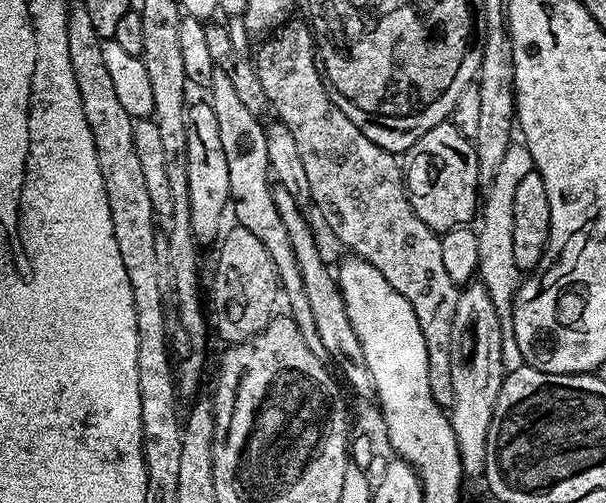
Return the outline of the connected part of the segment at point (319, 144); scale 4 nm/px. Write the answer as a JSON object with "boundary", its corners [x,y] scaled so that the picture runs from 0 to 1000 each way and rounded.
{"boundary":[[[482,34],[424,91],[429,95],[419,107],[419,131],[426,161],[432,161],[444,215],[455,219],[454,235],[479,256],[492,288],[512,366],[512,398],[521,404],[550,471],[576,491],[586,513],[602,515],[630,543],[644,569],[677,598],[677,614],[690,630],[690,654],[696,654],[696,678],[703,678],[710,789],[729,813],[744,813],[749,765],[743,759],[743,654],[761,573],[743,559],[743,543],[733,533],[726,467],[690,433],[677,408],[662,318],[617,288],[538,185],[513,52],[497,38]]]}

